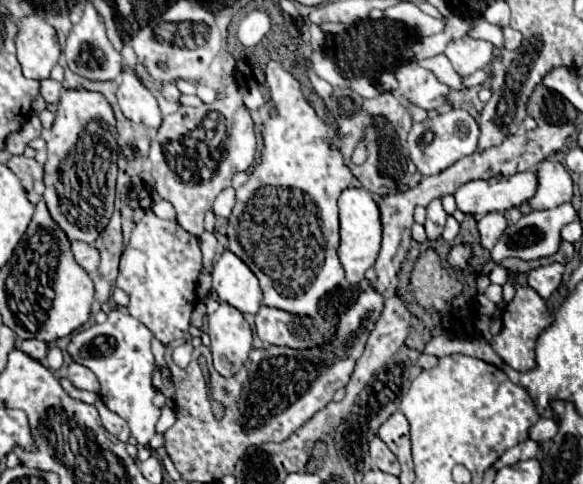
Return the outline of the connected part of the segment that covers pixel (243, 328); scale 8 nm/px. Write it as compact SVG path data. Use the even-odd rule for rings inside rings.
M221 303L219 309L207 317L207 321L213 367L223 377L231 377L247 361L253 343L251 327L245 321L245 317L227 303Z

